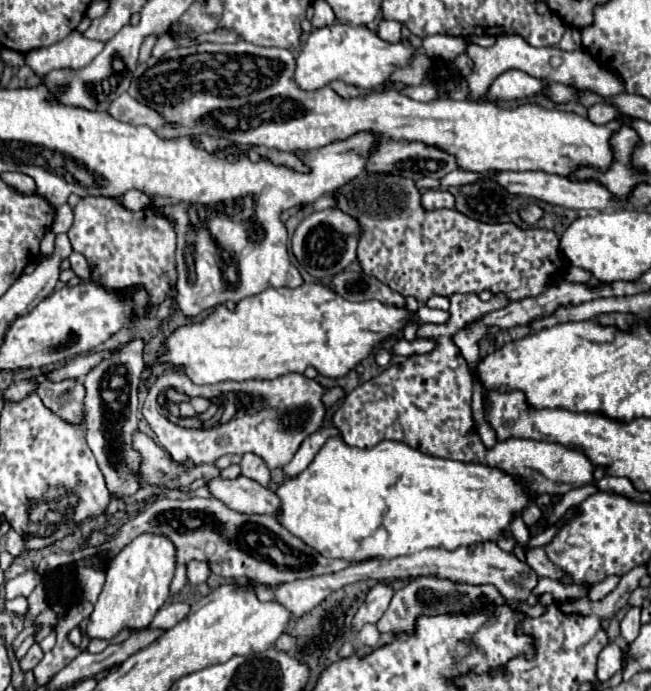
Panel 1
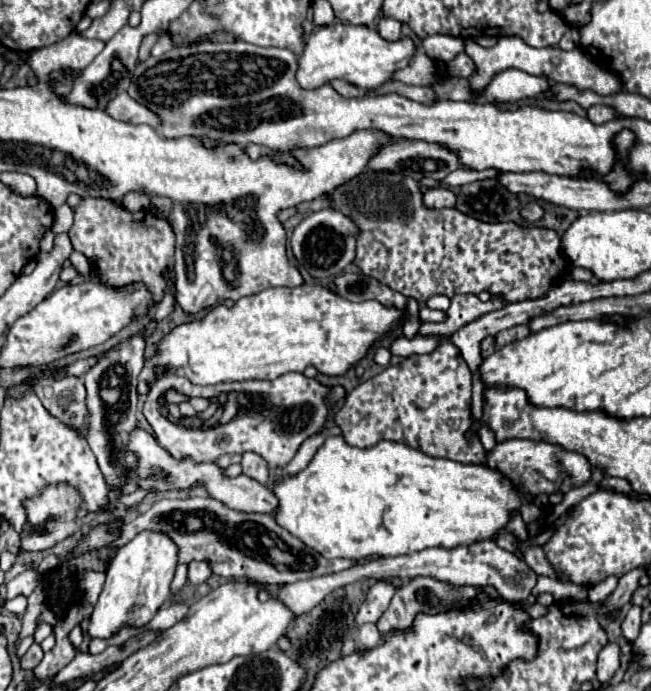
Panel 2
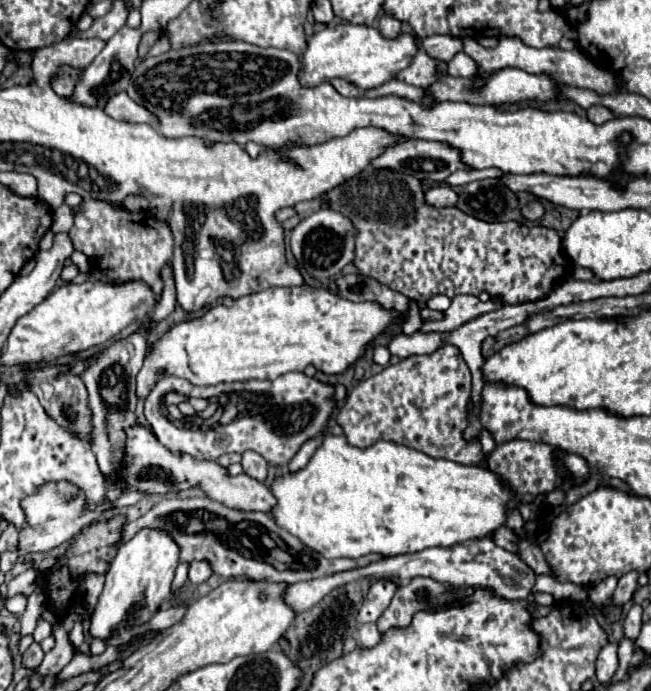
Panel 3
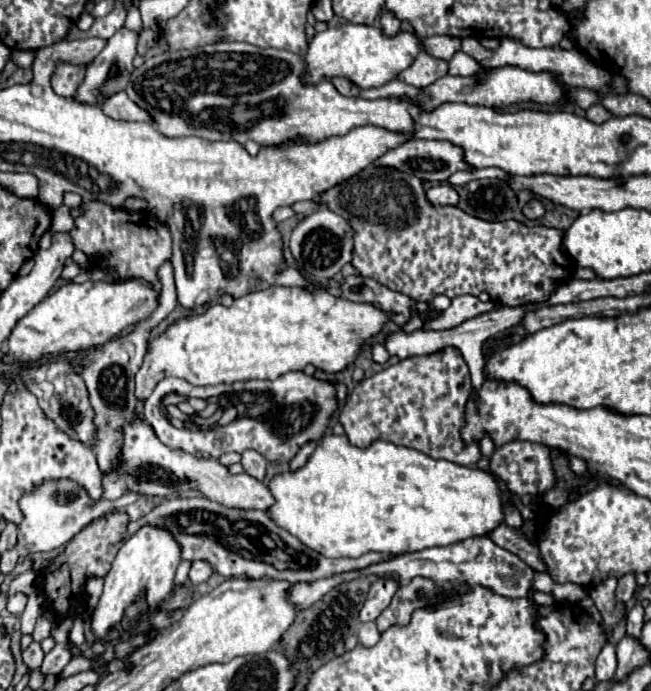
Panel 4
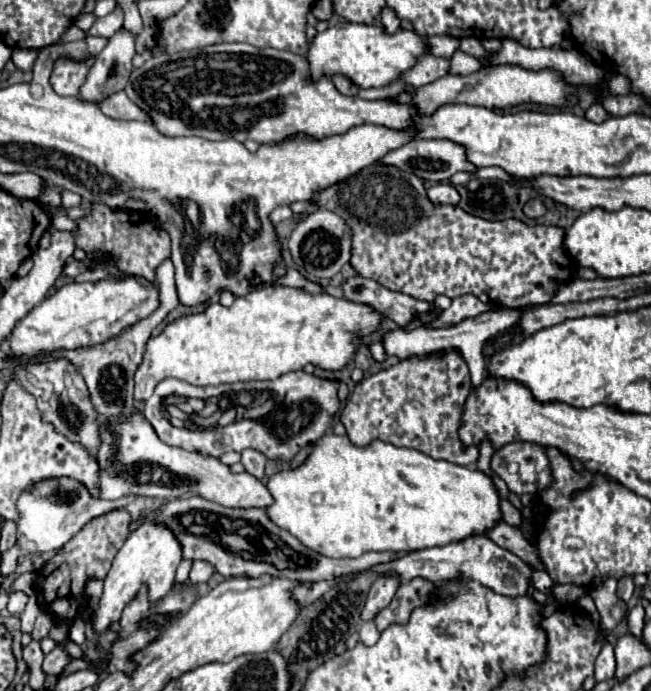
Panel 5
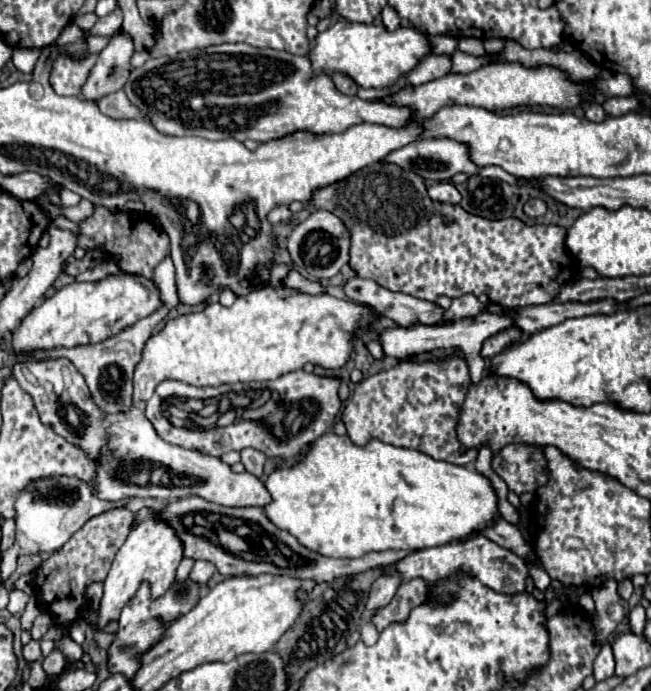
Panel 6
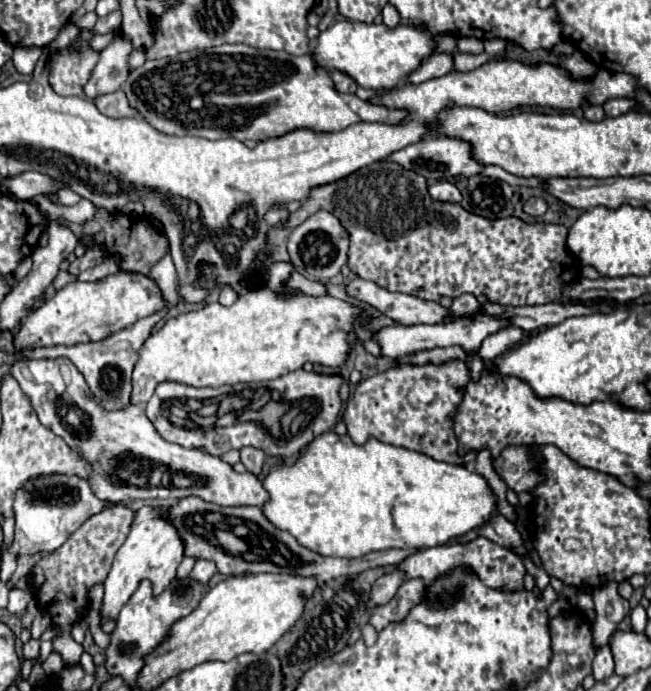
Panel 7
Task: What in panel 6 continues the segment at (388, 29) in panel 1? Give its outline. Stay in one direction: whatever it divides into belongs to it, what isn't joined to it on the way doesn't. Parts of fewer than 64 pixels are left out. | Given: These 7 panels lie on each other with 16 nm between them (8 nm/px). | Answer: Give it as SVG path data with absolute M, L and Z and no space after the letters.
M386 6L384 10L382 10L382 24L390 30L390 32L394 32L396 28L398 28L398 24L400 24L400 18L398 18L398 14L394 12L394 8L390 8L390 6Z

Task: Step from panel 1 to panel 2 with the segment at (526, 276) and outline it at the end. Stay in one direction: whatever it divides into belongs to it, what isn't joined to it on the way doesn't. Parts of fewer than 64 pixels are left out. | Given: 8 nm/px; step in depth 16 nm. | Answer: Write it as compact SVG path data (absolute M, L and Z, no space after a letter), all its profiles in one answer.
M364 170L360 176L352 178L344 186L332 192L336 210L350 216L358 228L358 246L356 246L356 264L360 270L388 288L412 296L418 302L426 302L430 296L444 294L480 294L488 290L490 294L504 294L508 302L520 302L526 298L542 296L562 272L570 270L570 264L560 252L560 238L554 230L546 228L520 228L514 222L504 224L486 224L476 218L470 218L456 208L428 210L422 204L422 192L414 178L390 174L390 172L370 172Z

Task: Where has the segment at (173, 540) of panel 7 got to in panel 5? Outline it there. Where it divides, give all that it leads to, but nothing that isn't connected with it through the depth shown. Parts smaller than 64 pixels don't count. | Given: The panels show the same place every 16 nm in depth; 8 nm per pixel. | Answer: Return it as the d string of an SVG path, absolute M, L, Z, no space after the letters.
M144 522L136 532L132 532L126 538L124 546L118 550L112 568L104 578L104 594L100 598L98 608L94 610L94 620L92 620L94 634L102 636L112 626L112 622L120 622L122 610L138 596L142 586L148 588L150 604L162 600L174 584L174 574L180 560L182 560L180 544L176 544L176 538L172 536L172 532L168 532L168 528L160 528Z

